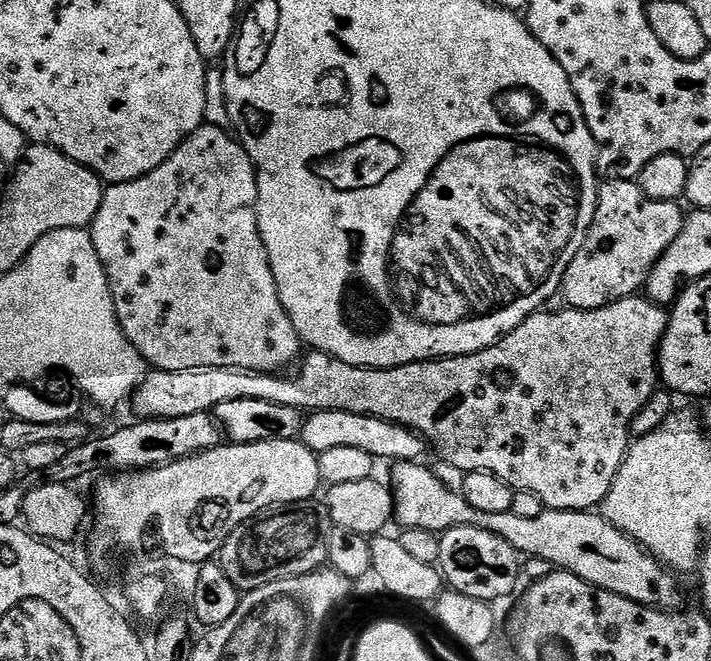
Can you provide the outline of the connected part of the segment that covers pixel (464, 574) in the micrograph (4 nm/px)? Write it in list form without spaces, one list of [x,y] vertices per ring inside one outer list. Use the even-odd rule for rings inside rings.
[[[458,526],[450,528],[440,536],[442,554],[438,568],[446,581],[447,587],[453,592],[461,592],[470,598],[478,598],[489,602],[497,602],[503,596],[508,596],[516,588],[516,583],[520,580],[520,560],[521,553],[506,542],[506,538],[498,538],[498,534],[490,534],[490,530],[482,530],[478,526]]]

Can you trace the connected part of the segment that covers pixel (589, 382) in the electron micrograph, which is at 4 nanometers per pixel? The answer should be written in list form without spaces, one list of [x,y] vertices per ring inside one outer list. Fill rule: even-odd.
[[[637,294],[634,296],[627,296],[625,300],[619,300],[614,302],[610,306],[602,306],[598,310],[578,310],[577,308],[568,308],[560,314],[546,314],[540,311],[533,314],[533,316],[527,316],[524,321],[513,332],[506,333],[503,338],[496,344],[491,344],[486,350],[481,352],[475,352],[469,356],[450,356],[447,358],[437,358],[435,360],[422,360],[418,364],[407,364],[406,366],[398,366],[397,368],[359,368],[358,366],[350,366],[346,362],[342,362],[338,358],[334,358],[330,354],[325,352],[317,352],[315,350],[309,351],[299,361],[300,369],[297,370],[293,376],[284,376],[288,374],[273,374],[270,372],[241,372],[239,368],[195,368],[194,370],[170,370],[169,372],[162,372],[159,370],[149,371],[148,375],[144,377],[137,387],[136,391],[132,393],[130,401],[130,408],[133,408],[137,413],[137,417],[146,420],[169,420],[170,418],[186,418],[186,414],[202,414],[203,412],[212,412],[222,402],[235,402],[237,398],[259,398],[262,402],[278,402],[278,406],[294,406],[301,410],[307,410],[308,412],[321,412],[322,410],[346,410],[350,414],[366,414],[367,416],[377,416],[383,420],[389,420],[395,424],[401,424],[406,426],[412,432],[418,433],[419,436],[423,436],[428,441],[429,445],[440,455],[439,459],[443,463],[454,466],[458,470],[463,472],[492,472],[498,478],[502,478],[502,482],[506,482],[512,487],[513,490],[518,492],[529,492],[530,494],[538,494],[538,498],[543,502],[545,509],[553,512],[561,512],[562,510],[570,510],[571,512],[587,512],[589,510],[596,510],[601,507],[606,498],[606,494],[610,494],[610,486],[614,486],[614,478],[618,474],[618,470],[622,466],[624,456],[628,452],[630,447],[631,432],[631,420],[646,404],[650,401],[651,396],[657,392],[658,389],[658,353],[660,350],[660,343],[662,338],[666,334],[668,329],[668,318],[670,312],[667,307],[655,304],[654,301],[645,298],[643,295]]]

